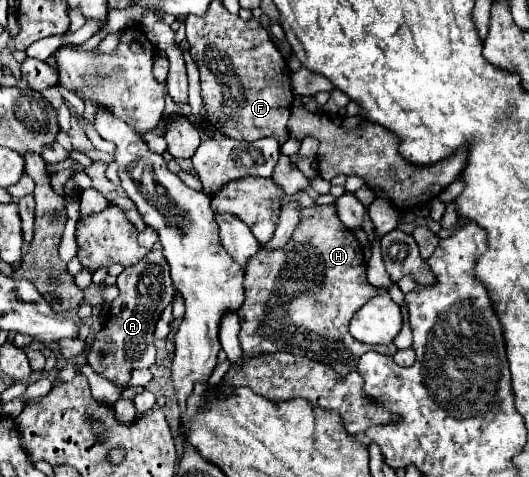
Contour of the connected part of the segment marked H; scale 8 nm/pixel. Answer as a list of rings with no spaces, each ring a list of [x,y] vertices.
[[[334,205],[317,209],[317,206],[303,208],[302,219],[291,237],[291,241],[277,251],[259,249],[253,259],[249,259],[245,269],[245,303],[241,305],[239,319],[241,319],[241,349],[245,355],[259,355],[259,353],[275,353],[275,351],[291,351],[293,355],[305,355],[313,361],[325,365],[337,365],[341,375],[349,375],[355,371],[357,359],[367,351],[377,351],[383,355],[393,356],[397,352],[395,343],[389,345],[365,345],[359,343],[349,335],[349,319],[353,313],[363,307],[373,295],[387,293],[385,287],[373,287],[367,281],[367,265],[363,257],[361,243],[357,243],[355,233],[345,227],[337,215]]]

